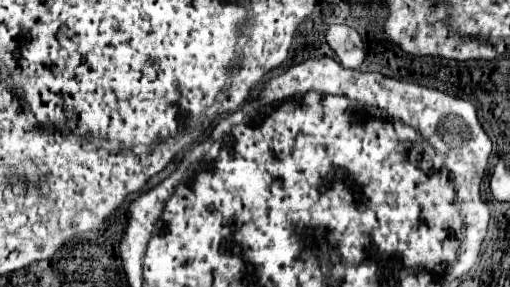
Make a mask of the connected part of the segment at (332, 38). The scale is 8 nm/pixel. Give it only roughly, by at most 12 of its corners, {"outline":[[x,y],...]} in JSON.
{"outline":[[330,25],[326,41],[344,67],[358,69],[366,51],[356,29]]}

